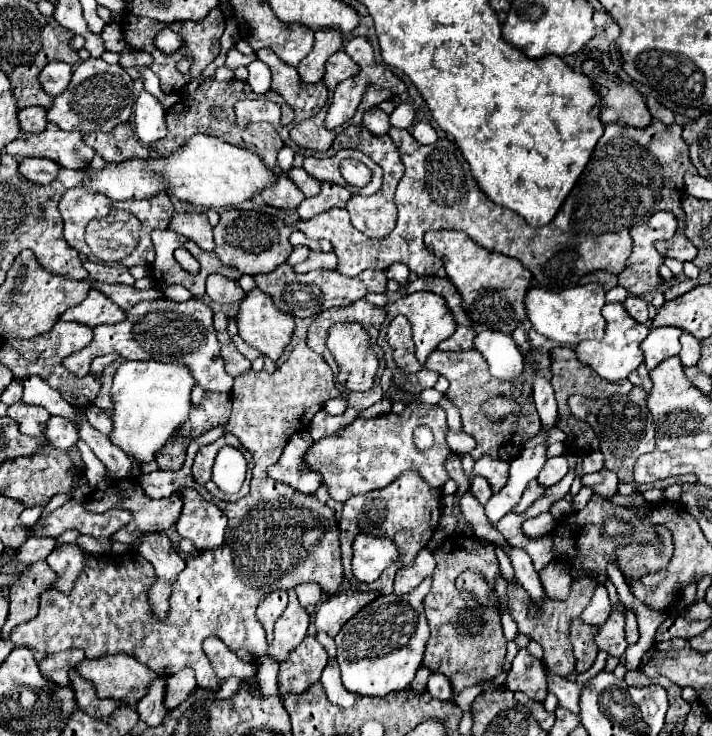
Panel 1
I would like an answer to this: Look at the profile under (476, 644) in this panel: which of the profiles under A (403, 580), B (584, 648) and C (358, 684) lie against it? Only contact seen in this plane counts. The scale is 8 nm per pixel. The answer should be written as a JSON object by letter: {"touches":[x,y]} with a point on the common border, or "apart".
{"A":{"touches":[435,562]},"B":"apart","C":{"touches":[426,619]}}

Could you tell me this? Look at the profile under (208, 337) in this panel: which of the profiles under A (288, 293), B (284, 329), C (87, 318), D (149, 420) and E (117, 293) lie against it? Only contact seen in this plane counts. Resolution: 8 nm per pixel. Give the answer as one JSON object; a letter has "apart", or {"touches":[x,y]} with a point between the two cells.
{"A":"apart","B":"apart","C":{"touches":[111,324]},"D":{"touches":[165,362]},"E":{"touches":[144,300]}}

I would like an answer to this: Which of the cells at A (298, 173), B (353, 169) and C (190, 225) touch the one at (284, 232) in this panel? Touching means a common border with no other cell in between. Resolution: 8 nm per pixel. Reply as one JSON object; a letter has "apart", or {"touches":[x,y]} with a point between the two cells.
{"A":"apart","B":"apart","C":{"touches":[213,238]}}

